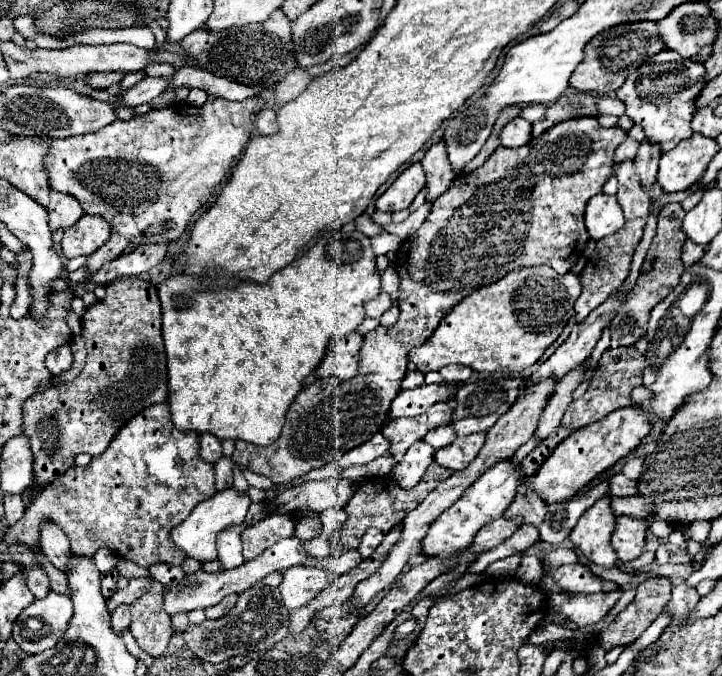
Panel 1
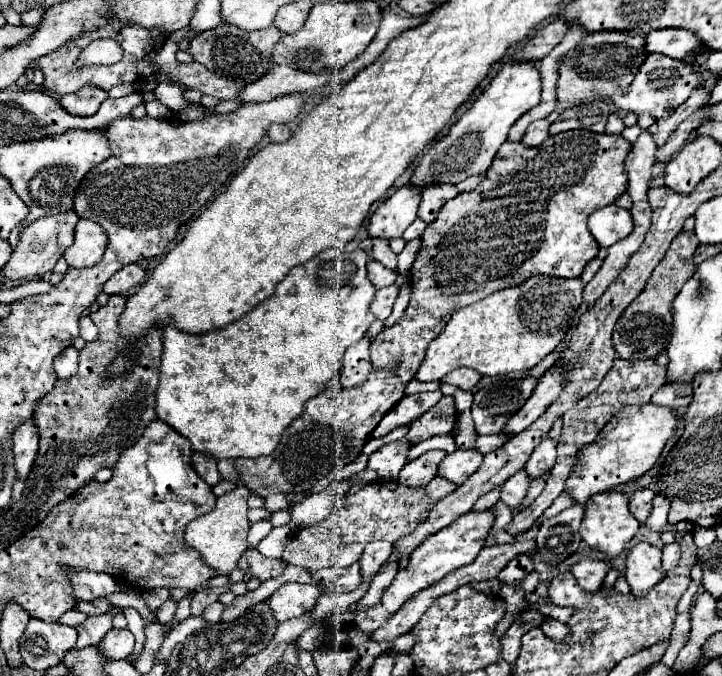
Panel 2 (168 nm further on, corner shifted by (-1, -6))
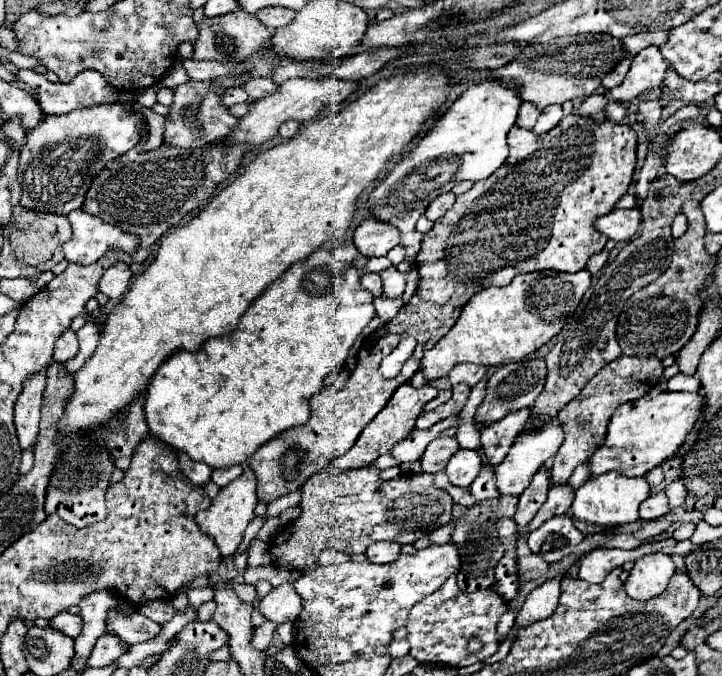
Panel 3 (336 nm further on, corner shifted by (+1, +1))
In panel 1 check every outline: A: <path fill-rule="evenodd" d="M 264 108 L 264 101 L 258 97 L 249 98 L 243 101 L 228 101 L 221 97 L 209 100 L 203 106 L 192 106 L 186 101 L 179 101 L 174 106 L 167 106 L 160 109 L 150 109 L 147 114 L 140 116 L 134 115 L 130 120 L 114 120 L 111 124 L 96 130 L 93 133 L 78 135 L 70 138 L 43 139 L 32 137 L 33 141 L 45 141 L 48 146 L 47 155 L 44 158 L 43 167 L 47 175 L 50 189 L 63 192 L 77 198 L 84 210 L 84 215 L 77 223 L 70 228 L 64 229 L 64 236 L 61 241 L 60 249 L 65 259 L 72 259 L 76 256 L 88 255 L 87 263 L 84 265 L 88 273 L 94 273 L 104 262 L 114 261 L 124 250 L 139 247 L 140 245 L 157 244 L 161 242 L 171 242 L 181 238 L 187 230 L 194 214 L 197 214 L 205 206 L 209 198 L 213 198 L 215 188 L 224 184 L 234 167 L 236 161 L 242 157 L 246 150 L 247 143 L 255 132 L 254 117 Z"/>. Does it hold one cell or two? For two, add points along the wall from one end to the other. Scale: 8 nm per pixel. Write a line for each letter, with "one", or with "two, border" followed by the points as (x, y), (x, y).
A: two, border (84, 214), (98, 214), (109, 227), (109, 236), (102, 246), (88, 255)

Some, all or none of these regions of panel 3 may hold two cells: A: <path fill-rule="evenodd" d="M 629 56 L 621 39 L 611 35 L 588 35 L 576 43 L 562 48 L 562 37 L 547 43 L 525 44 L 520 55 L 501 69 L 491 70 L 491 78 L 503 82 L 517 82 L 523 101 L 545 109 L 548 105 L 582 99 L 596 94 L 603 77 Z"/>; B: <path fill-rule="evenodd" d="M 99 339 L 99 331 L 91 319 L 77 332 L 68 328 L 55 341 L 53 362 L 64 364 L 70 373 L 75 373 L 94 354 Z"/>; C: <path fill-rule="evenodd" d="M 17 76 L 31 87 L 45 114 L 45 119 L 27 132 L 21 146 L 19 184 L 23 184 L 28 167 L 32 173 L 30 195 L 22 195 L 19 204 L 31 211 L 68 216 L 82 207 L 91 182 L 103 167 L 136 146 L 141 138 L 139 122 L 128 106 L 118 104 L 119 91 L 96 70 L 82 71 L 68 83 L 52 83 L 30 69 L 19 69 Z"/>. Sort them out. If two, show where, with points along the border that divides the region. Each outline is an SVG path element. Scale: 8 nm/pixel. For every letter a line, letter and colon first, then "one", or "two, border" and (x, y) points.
A: one
B: two, border (76, 332), (77, 352), (62, 363)
C: two, border (117, 102), (95, 104), (62, 114), (49, 114), (45, 116)

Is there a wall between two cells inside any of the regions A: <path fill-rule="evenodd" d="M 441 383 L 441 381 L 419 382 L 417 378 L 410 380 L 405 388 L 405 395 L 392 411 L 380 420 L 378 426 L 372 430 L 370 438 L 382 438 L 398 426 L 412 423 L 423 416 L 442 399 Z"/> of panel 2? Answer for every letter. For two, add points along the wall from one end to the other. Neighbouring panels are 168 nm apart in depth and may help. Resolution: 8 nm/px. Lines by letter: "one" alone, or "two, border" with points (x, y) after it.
A: two, border (439, 389), (422, 391), (405, 395)

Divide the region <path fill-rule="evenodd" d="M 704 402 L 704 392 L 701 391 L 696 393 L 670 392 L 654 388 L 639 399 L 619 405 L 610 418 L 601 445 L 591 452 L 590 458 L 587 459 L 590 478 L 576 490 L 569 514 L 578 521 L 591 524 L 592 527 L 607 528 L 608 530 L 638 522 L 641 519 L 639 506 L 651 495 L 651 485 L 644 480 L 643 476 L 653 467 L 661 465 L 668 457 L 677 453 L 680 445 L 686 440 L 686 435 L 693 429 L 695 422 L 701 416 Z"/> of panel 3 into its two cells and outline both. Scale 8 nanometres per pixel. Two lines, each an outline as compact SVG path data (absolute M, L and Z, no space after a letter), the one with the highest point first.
M654 388L639 399L619 405L610 418L606 435L587 459L590 478L617 472L626 477L643 477L653 467L675 455L701 416L704 392L670 392Z
M617 472L604 473L598 478L588 478L588 481L576 490L569 514L578 521L591 524L592 527L608 530L634 524L641 519L639 506L651 495L650 489L651 485L643 477L626 477Z

